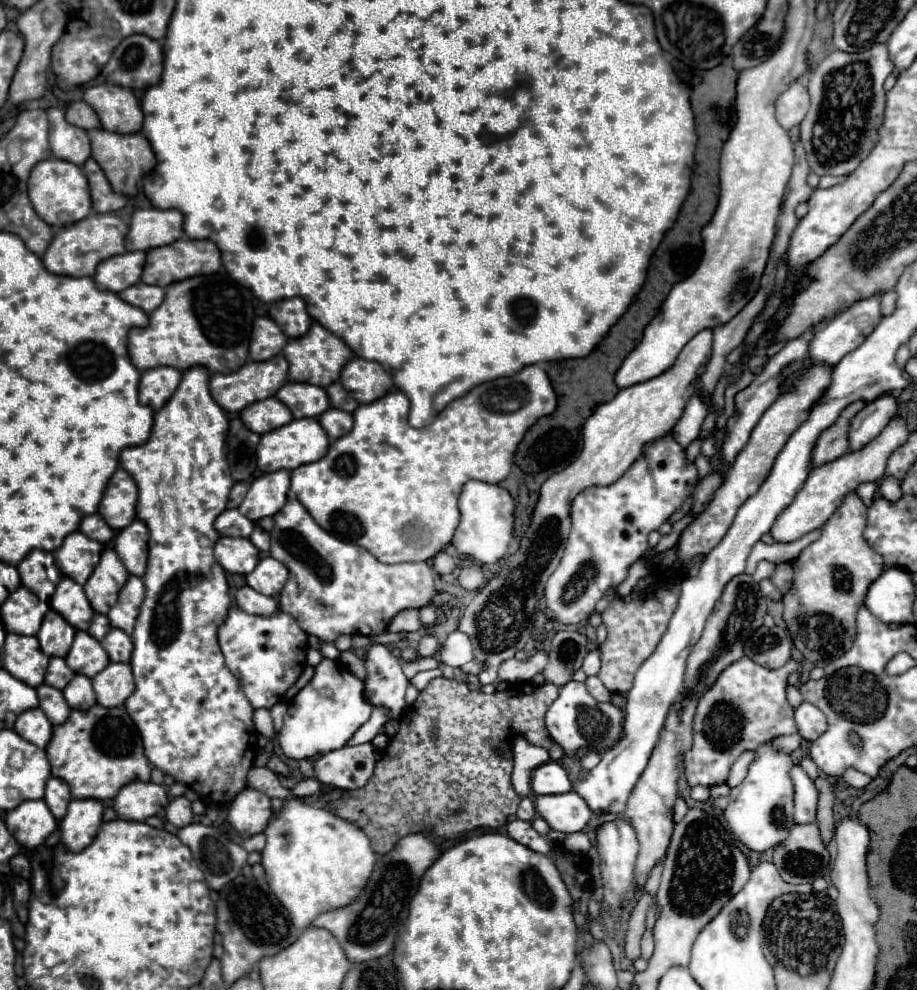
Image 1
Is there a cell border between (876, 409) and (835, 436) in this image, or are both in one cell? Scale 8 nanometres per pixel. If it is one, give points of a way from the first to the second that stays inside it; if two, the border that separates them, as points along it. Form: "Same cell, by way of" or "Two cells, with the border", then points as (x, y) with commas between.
Two cells, with the border (850, 451), (848, 435), (849, 426), (851, 425), (851, 420), (853, 420), (853, 418), (861, 410), (863, 410), (863, 408), (866, 406), (866, 403)

